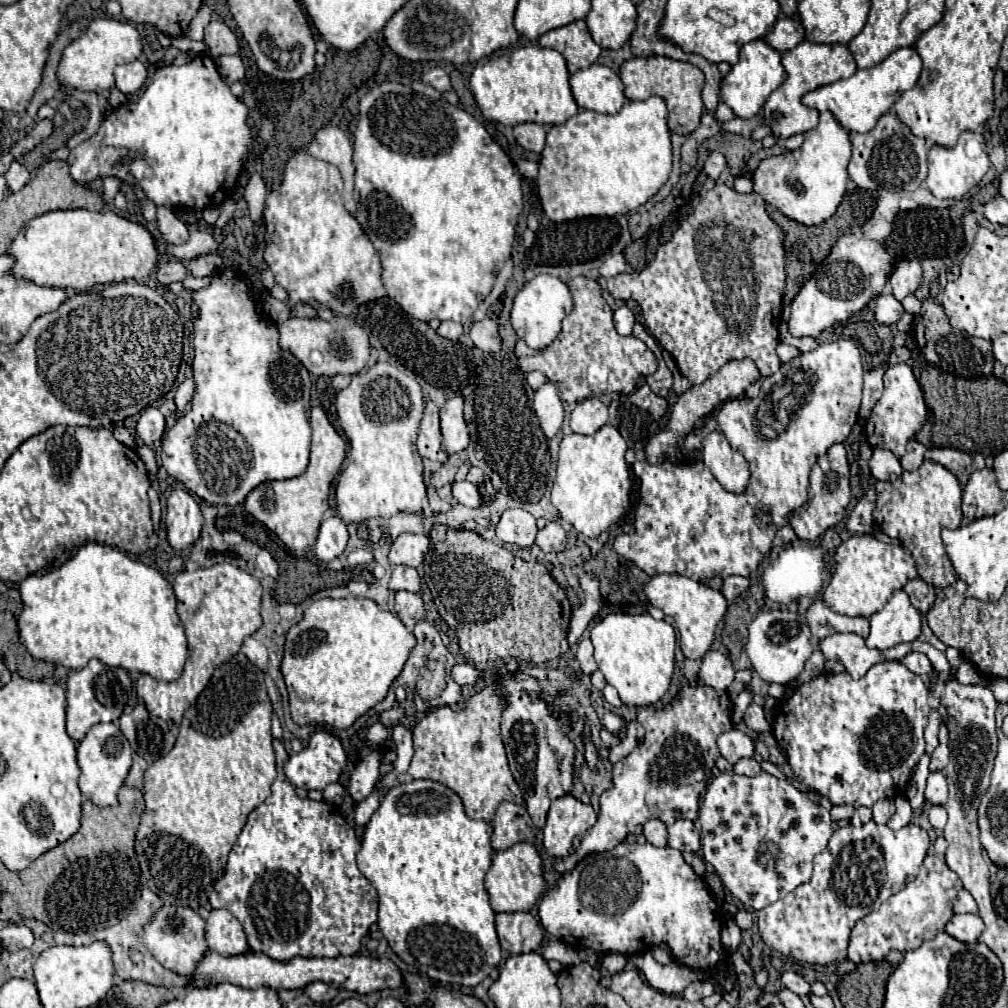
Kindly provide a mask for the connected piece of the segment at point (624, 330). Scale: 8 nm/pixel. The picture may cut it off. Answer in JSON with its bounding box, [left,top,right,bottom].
[614,305,636,335]

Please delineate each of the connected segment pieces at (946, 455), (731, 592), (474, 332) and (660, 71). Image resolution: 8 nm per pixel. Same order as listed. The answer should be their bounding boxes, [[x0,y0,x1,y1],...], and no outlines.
[[926,447,974,487],[722,577,748,601],[470,317,502,353],[620,57,704,135]]

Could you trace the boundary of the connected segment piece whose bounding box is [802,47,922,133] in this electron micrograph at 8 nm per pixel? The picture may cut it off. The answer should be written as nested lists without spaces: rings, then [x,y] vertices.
[[[914,47],[896,49],[890,57],[886,57],[882,63],[870,67],[870,69],[858,69],[852,77],[840,79],[828,85],[822,85],[810,93],[804,95],[804,105],[814,107],[818,111],[830,111],[840,121],[844,129],[850,133],[868,133],[874,129],[878,119],[890,111],[890,107],[896,103],[896,99],[912,89],[920,77],[922,71],[922,59],[916,53]]]

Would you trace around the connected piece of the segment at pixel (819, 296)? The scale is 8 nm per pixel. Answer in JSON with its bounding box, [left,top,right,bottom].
[788,233,894,337]

